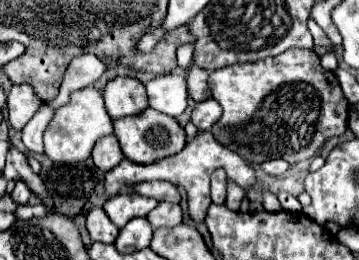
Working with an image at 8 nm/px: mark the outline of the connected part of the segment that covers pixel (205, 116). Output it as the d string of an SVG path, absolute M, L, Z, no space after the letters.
M208 98L204 102L198 102L196 108L192 110L192 122L194 126L202 132L202 130L210 130L212 124L222 116L222 108L214 98Z

